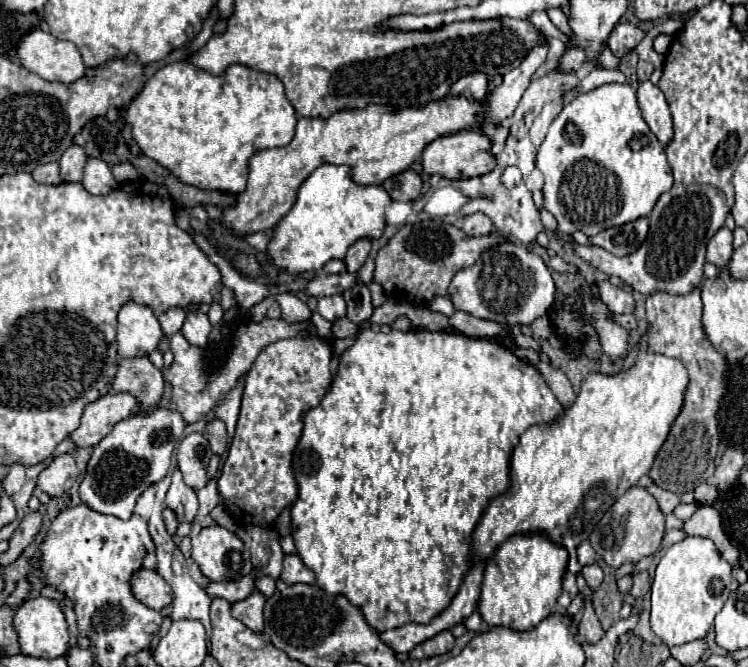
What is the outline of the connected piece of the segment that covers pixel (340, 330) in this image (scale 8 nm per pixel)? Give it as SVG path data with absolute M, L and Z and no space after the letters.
M340 317L340 321L332 323L332 335L334 335L334 339L352 337L356 333L358 333L358 325L354 321L350 321L348 317Z

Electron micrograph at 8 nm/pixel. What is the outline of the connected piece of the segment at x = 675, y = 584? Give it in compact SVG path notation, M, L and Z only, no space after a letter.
M688 537L666 549L652 581L652 631L668 645L684 645L706 637L716 613L730 595L732 567L720 555L712 539Z

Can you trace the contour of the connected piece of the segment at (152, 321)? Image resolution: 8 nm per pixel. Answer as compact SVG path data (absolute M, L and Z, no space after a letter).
M134 301L126 303L118 313L118 355L120 357L144 357L150 355L162 339L160 323L152 309Z

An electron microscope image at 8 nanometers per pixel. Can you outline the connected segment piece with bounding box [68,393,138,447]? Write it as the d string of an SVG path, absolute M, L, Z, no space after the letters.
M108 393L92 403L86 403L82 423L68 437L76 447L98 445L116 423L138 411L138 401L128 393Z

